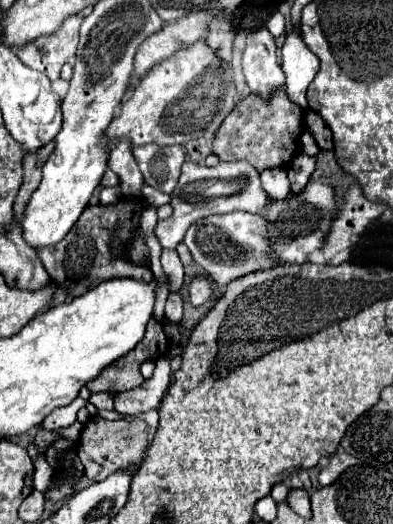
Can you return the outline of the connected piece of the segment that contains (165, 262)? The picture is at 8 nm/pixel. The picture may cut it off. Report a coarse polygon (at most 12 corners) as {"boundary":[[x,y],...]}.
{"boundary":[[175,249],[161,251],[173,291],[183,285],[183,263]]}

